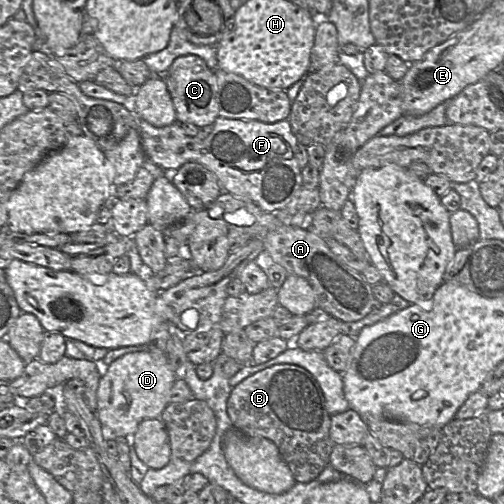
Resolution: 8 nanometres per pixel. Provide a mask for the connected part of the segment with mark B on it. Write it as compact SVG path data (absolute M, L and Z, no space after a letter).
M277 364L259 371L233 387L227 401L227 413L235 429L250 437L263 437L279 449L298 483L315 480L330 464L334 442L330 438L331 415L327 412L325 398L314 376L294 364Z

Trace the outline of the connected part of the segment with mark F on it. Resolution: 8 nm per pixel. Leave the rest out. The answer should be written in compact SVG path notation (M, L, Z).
M137 117L137 128L146 158L171 173L187 162L198 162L214 174L218 182L232 195L247 198L266 212L283 210L304 187L301 169L297 160L298 140L288 121L264 123L257 120L228 119L218 117L212 125L211 133L204 139L187 136L179 123L155 127Z

